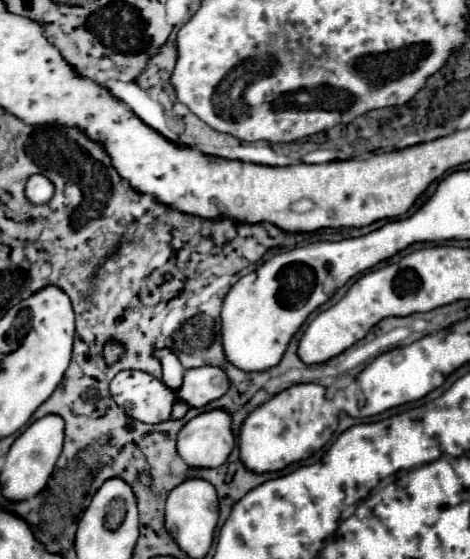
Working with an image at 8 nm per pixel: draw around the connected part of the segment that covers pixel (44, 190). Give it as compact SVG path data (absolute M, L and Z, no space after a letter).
M33 175L27 181L25 195L27 195L27 199L31 203L43 205L43 203L47 203L53 197L53 183L45 175Z

